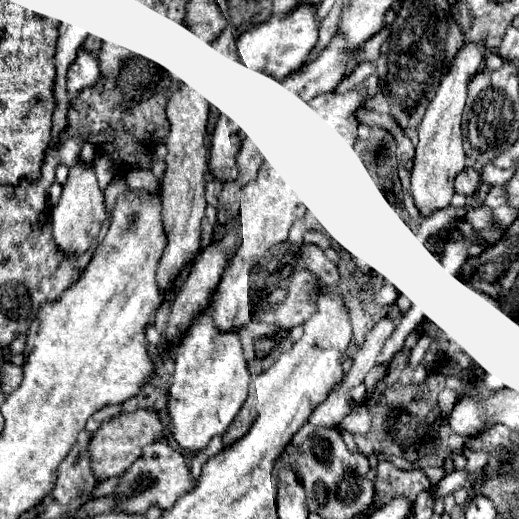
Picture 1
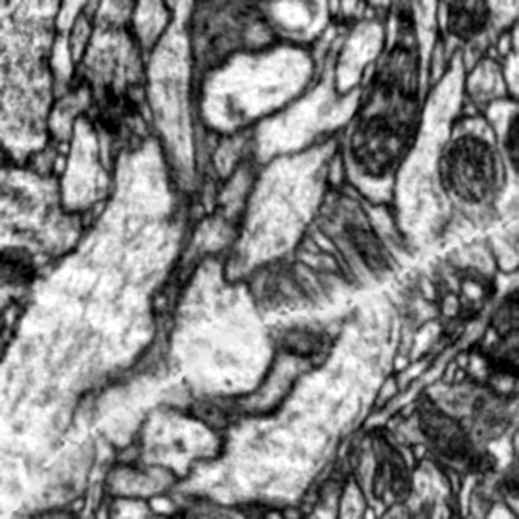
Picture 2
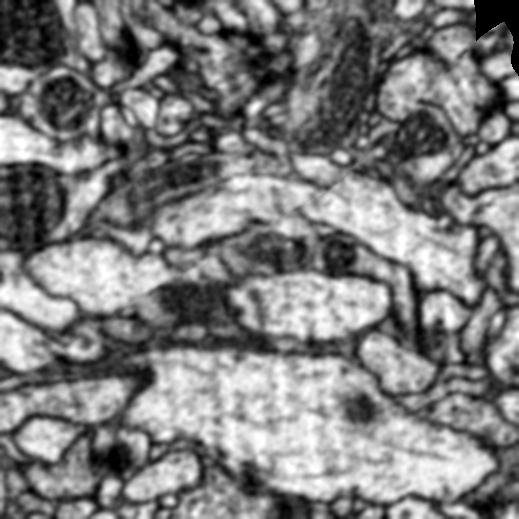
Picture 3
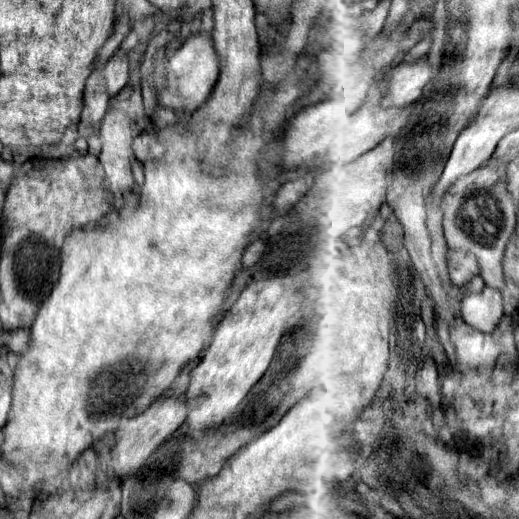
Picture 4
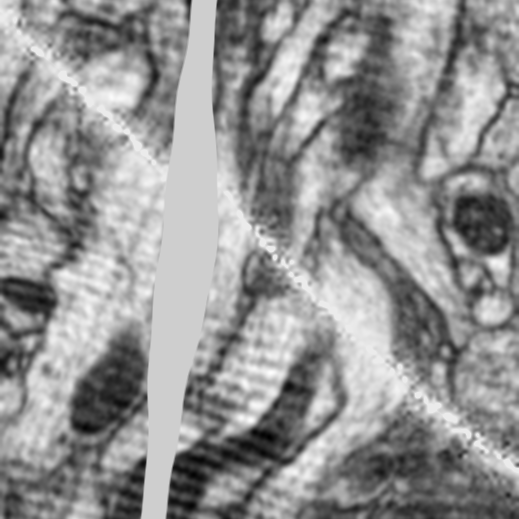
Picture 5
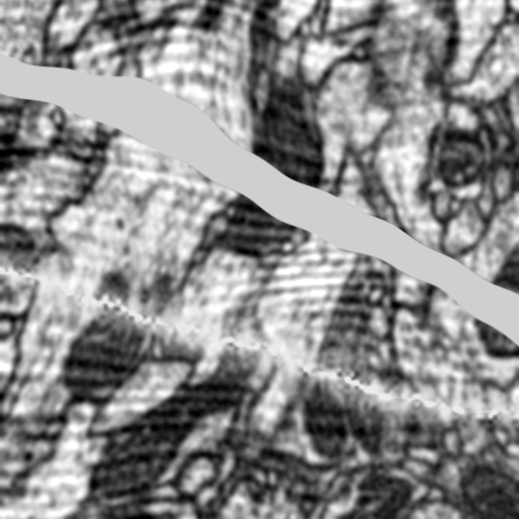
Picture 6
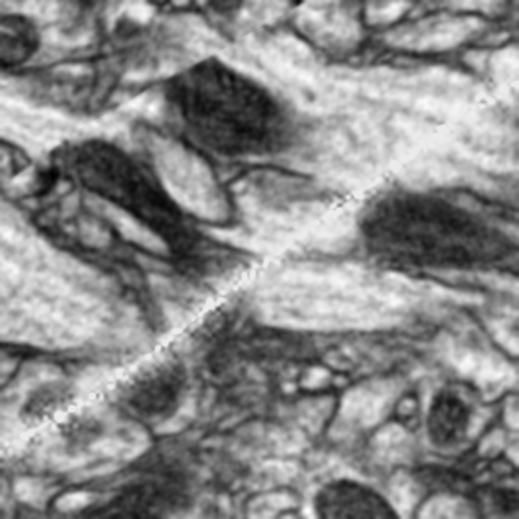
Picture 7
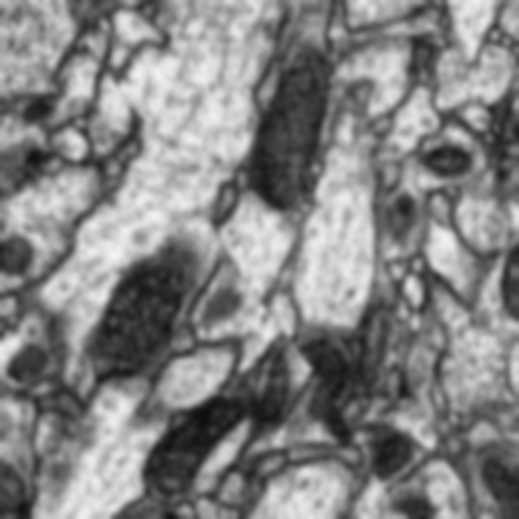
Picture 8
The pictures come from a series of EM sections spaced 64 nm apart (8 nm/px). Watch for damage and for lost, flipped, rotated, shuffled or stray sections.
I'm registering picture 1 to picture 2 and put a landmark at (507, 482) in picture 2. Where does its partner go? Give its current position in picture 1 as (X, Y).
(486, 482)

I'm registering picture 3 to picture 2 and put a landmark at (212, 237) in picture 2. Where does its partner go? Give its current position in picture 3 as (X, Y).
(229, 326)

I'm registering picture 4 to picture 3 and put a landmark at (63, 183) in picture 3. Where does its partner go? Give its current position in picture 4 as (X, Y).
(423, 190)

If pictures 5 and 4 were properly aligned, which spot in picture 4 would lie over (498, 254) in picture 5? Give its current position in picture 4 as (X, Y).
(489, 251)

